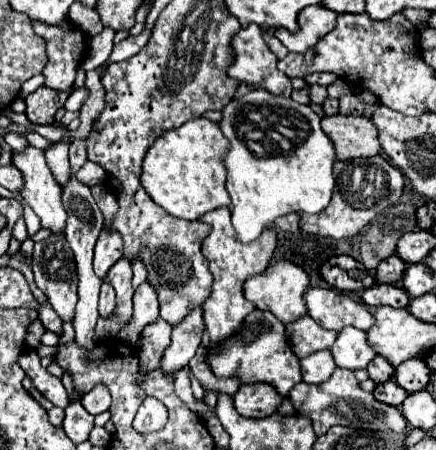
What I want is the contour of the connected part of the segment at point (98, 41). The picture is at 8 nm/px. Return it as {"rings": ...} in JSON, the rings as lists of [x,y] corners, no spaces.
{"rings":[[[103,29],[103,33],[95,35],[93,41],[91,41],[91,47],[87,51],[87,57],[81,63],[81,67],[91,71],[91,69],[97,69],[99,65],[103,65],[109,59],[109,55],[111,55],[113,37],[115,37],[113,29]]]}

